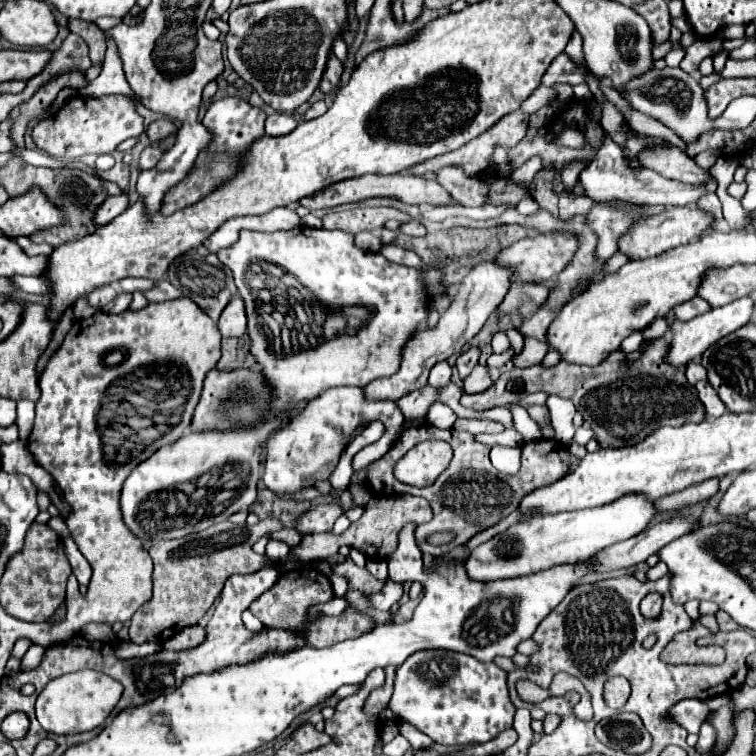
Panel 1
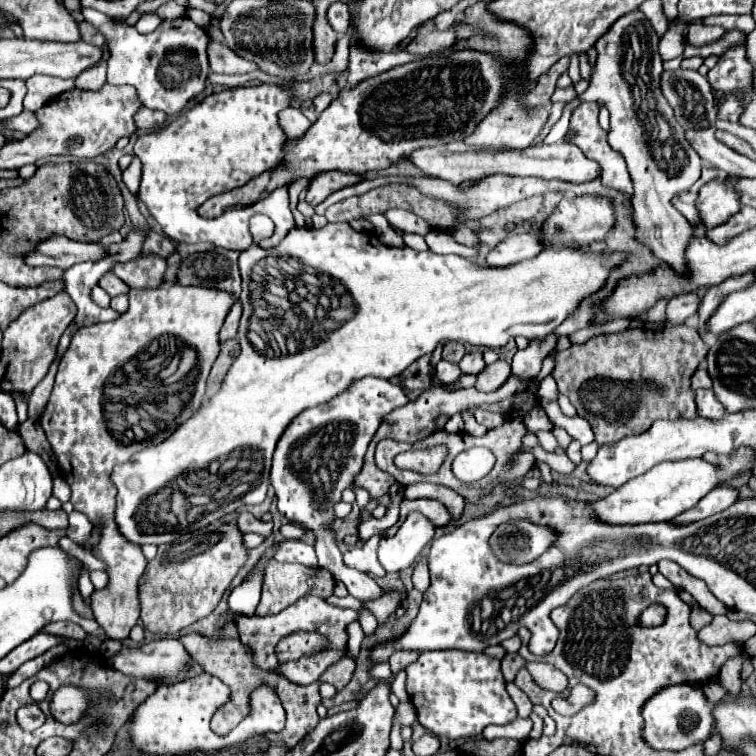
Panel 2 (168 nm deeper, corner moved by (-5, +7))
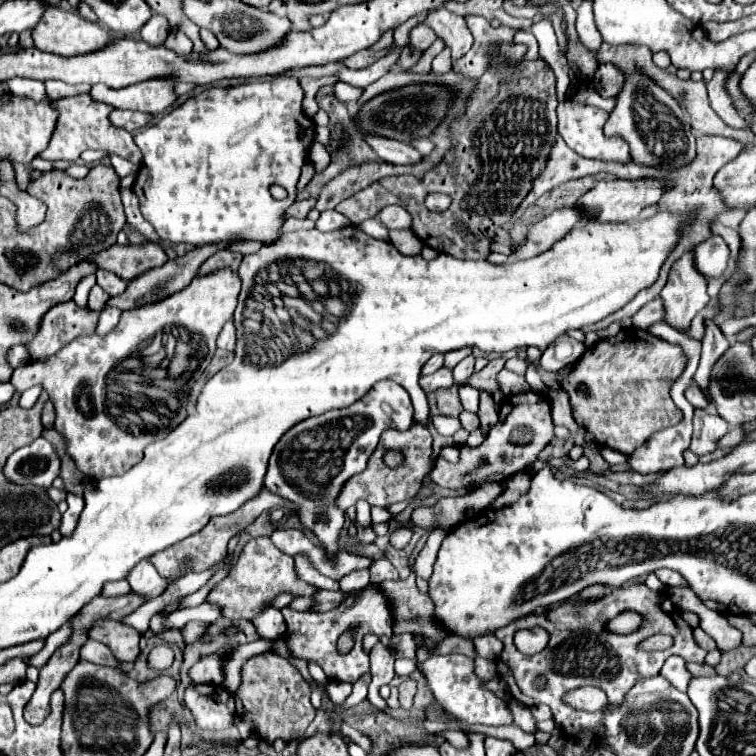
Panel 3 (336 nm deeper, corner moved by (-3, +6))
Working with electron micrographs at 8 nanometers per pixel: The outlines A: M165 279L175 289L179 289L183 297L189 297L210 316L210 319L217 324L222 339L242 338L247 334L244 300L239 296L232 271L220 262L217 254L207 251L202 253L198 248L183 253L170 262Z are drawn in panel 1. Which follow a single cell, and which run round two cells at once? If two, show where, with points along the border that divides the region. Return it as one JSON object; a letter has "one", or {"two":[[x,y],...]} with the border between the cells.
{"A":{"two":[[238,294],[225,305],[219,315],[217,324]]}}

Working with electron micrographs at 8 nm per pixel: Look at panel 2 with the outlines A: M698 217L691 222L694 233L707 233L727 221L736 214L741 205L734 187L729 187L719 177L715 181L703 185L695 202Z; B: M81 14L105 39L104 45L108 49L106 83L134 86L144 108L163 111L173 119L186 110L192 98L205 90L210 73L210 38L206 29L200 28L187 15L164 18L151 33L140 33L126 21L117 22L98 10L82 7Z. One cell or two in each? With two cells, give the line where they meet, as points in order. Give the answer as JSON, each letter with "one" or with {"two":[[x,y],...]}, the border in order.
{"A":"one","B":"one"}

